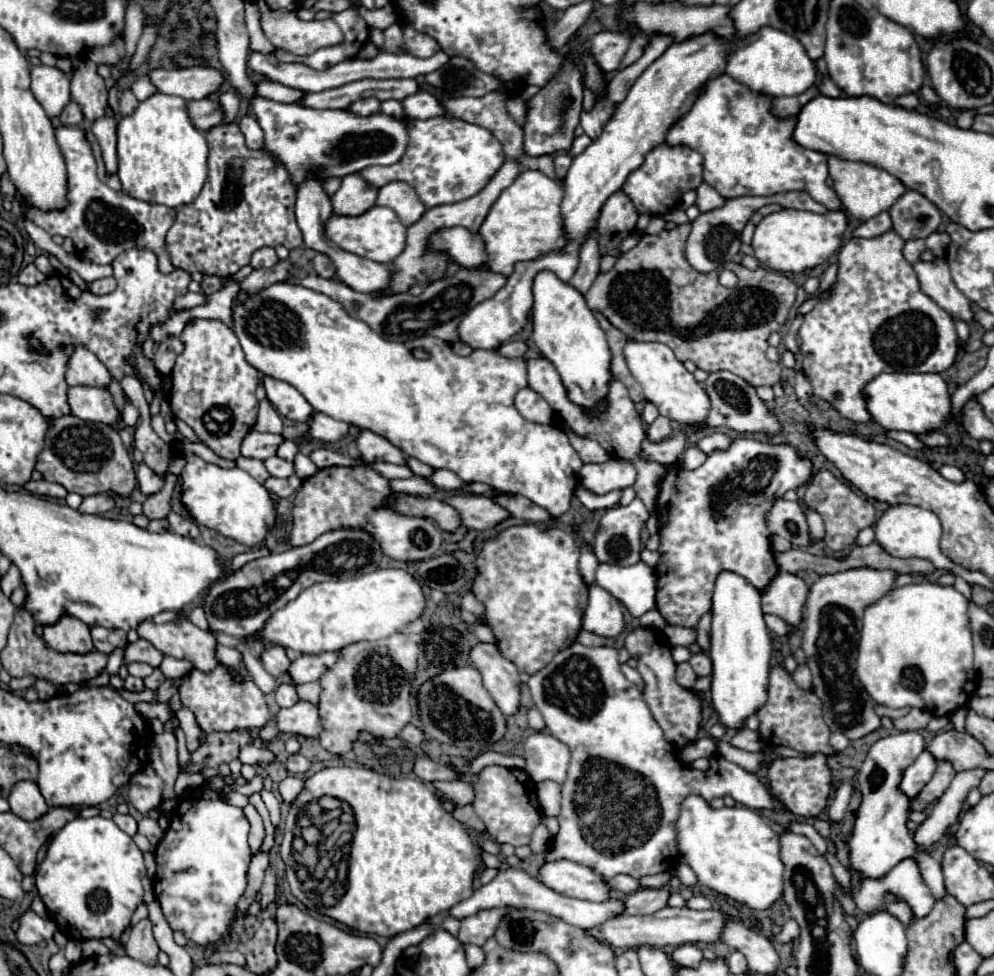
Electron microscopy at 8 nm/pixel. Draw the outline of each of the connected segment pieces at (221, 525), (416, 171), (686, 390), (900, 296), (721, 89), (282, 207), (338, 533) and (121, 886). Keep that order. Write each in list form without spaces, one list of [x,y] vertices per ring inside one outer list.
[[[176,448],[184,458],[186,466],[180,474],[182,478],[182,504],[190,512],[190,516],[210,530],[220,532],[226,538],[232,538],[248,548],[260,546],[276,522],[276,508],[270,500],[268,490],[258,484],[250,474],[240,468],[222,468],[218,464],[204,462],[200,456],[186,452],[184,448]]]
[[[436,116],[428,120],[408,120],[408,146],[404,156],[392,166],[368,166],[360,176],[376,188],[390,182],[406,182],[418,192],[426,208],[434,208],[478,194],[504,160],[502,146],[486,128],[454,116]]]
[[[628,340],[624,346],[624,358],[632,372],[632,376],[640,382],[644,390],[644,398],[652,402],[658,412],[670,420],[680,424],[696,424],[704,422],[710,410],[710,398],[704,388],[696,382],[696,378],[684,368],[684,364],[672,354],[672,350],[660,342],[636,342]]]
[[[888,230],[886,234],[882,236],[876,236],[876,238],[850,238],[838,252],[838,276],[836,276],[836,282],[832,284],[830,288],[830,296],[828,298],[820,298],[818,304],[812,308],[812,312],[808,312],[804,316],[804,322],[798,330],[800,338],[802,338],[802,356],[804,356],[804,374],[808,376],[812,388],[814,388],[814,396],[826,400],[828,404],[832,404],[842,416],[846,416],[848,420],[854,420],[854,422],[868,422],[870,420],[870,414],[866,410],[866,402],[862,398],[862,388],[866,382],[870,382],[876,374],[880,372],[942,372],[946,368],[952,366],[954,358],[956,358],[956,352],[958,352],[958,334],[956,334],[956,328],[954,328],[954,322],[952,322],[952,316],[948,312],[944,312],[934,300],[930,300],[926,294],[920,292],[918,288],[918,278],[912,270],[912,264],[906,262],[906,258],[902,256],[902,246],[904,246],[904,240],[894,232],[894,230]]]
[[[720,74],[712,82],[706,82],[700,98],[692,104],[688,114],[680,116],[666,134],[668,146],[688,146],[702,154],[704,158],[704,182],[712,186],[720,196],[736,198],[736,196],[772,196],[778,192],[804,190],[816,202],[826,206],[828,210],[838,210],[842,204],[836,198],[836,192],[826,184],[828,176],[828,156],[808,150],[804,146],[796,146],[792,142],[792,126],[796,126],[796,116],[776,118],[772,114],[772,100],[766,94],[752,92],[748,86],[736,82],[728,74]]]
[[[236,124],[216,126],[208,130],[206,140],[210,154],[208,178],[204,182],[204,188],[194,202],[178,208],[178,216],[166,236],[166,248],[170,252],[172,264],[184,272],[202,272],[226,278],[246,266],[252,252],[262,246],[286,246],[288,250],[302,246],[302,232],[296,226],[294,218],[296,190],[292,180],[288,178],[288,170],[284,168],[284,164],[274,154],[268,154],[268,150],[250,150],[244,144],[244,138],[240,136]]]
[[[360,528],[330,530],[328,534],[320,534],[320,538],[316,538],[314,542],[310,542],[306,546],[290,548],[282,554],[270,554],[270,556],[248,562],[242,570],[234,572],[232,576],[226,576],[222,582],[214,584],[210,588],[210,592],[206,594],[202,608],[206,612],[210,630],[220,630],[220,632],[226,632],[230,636],[244,638],[244,636],[250,636],[256,630],[260,630],[270,614],[274,614],[286,602],[294,600],[304,588],[318,584],[318,582],[324,582],[324,580],[330,580],[330,578],[348,580],[348,578],[356,578],[362,574],[370,574],[370,572],[380,568],[382,558],[384,558],[384,552],[380,550],[380,542],[376,542],[376,538],[372,538],[372,534],[368,534],[366,530],[360,530]]]
[[[102,816],[76,818],[48,842],[46,856],[36,870],[36,890],[66,938],[120,940],[130,928],[136,906],[142,902],[144,874],[142,852],[114,820]]]

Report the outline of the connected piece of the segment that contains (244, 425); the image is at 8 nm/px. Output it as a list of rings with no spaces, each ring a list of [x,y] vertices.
[[[190,320],[180,336],[184,350],[172,370],[170,412],[184,420],[196,436],[218,456],[236,460],[240,442],[252,430],[258,414],[254,390],[260,374],[246,362],[236,334],[220,320]]]

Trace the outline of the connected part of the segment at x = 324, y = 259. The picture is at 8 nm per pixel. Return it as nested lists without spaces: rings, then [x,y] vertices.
[[[316,254],[314,260],[312,260],[312,264],[314,264],[314,270],[316,270],[322,278],[334,278],[336,268],[334,268],[332,260],[330,260],[326,254]]]

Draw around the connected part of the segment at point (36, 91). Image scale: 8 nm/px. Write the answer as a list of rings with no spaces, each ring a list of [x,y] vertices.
[[[38,64],[30,70],[32,94],[50,118],[58,116],[70,102],[70,78],[56,66]]]

